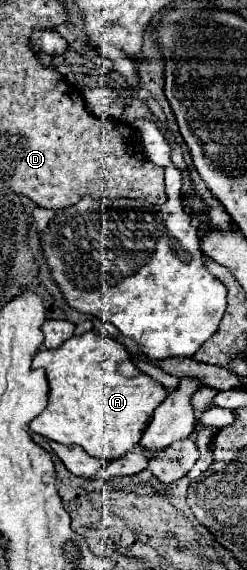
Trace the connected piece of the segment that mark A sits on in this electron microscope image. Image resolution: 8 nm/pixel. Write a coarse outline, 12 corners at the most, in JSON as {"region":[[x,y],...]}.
{"region":[[96,332],[42,348],[28,426],[104,462],[138,444],[166,388]]}

